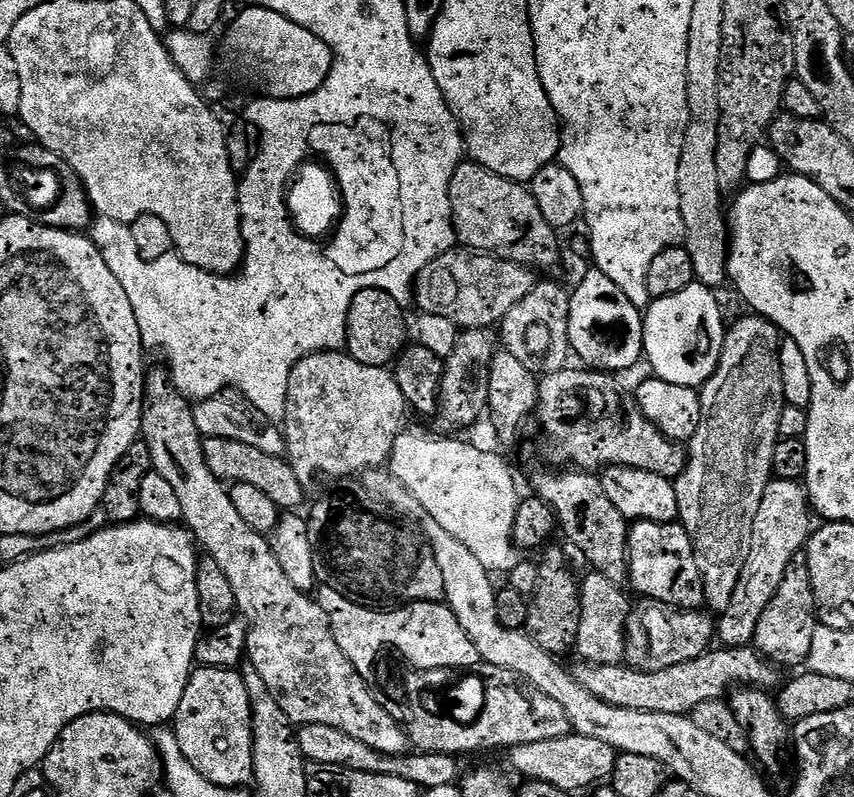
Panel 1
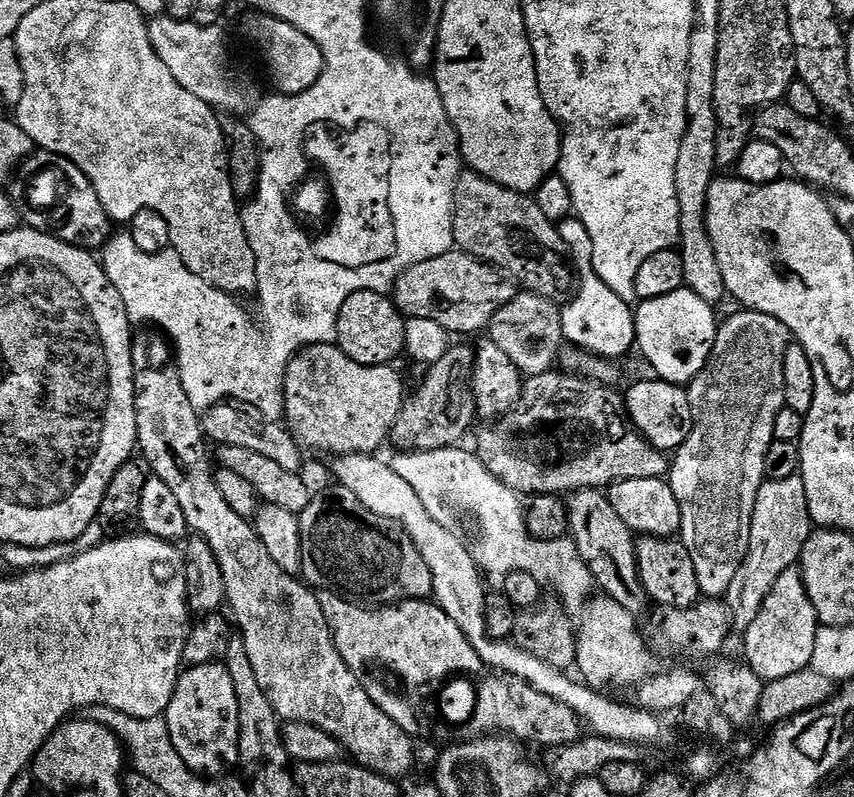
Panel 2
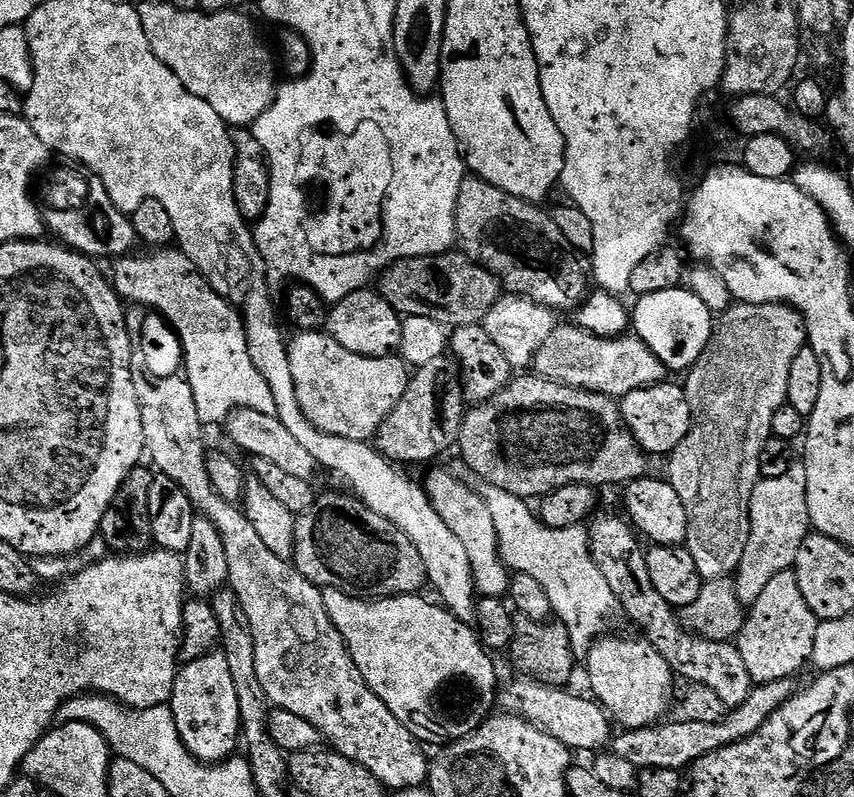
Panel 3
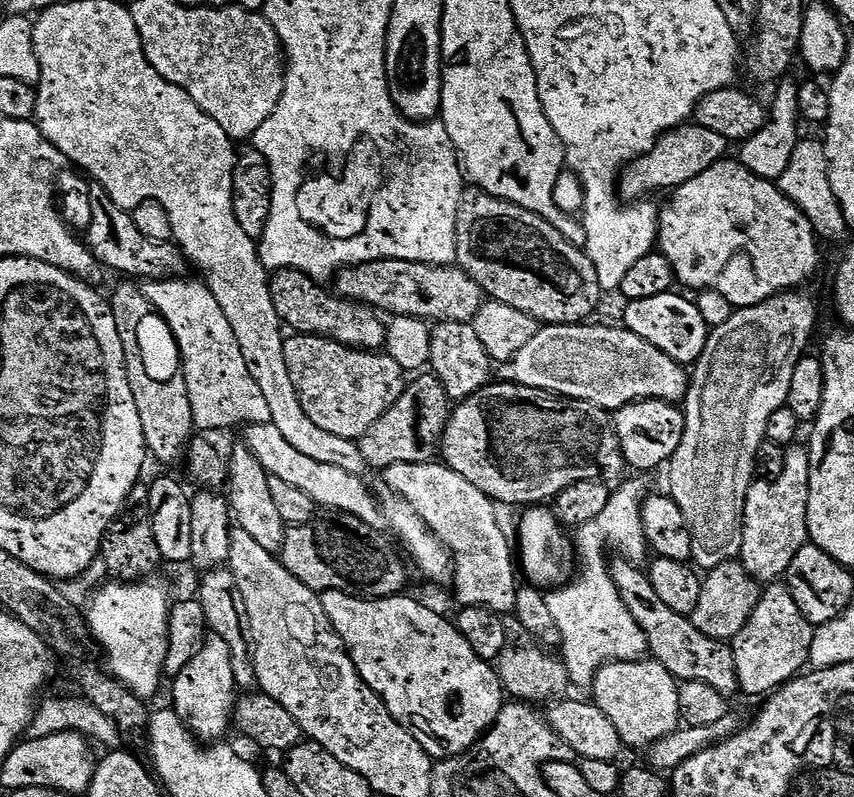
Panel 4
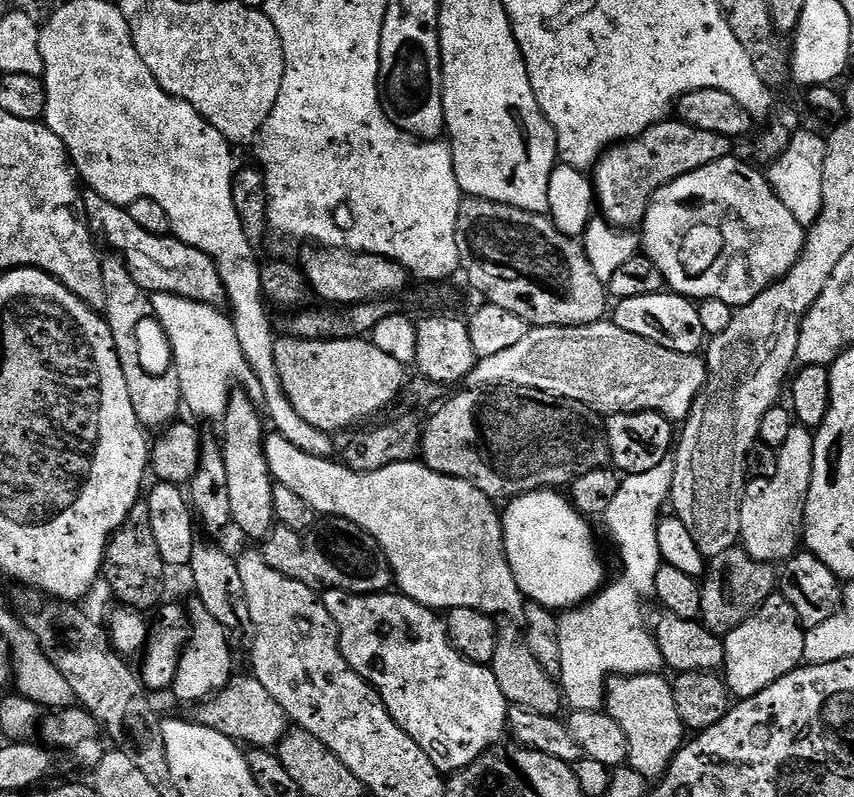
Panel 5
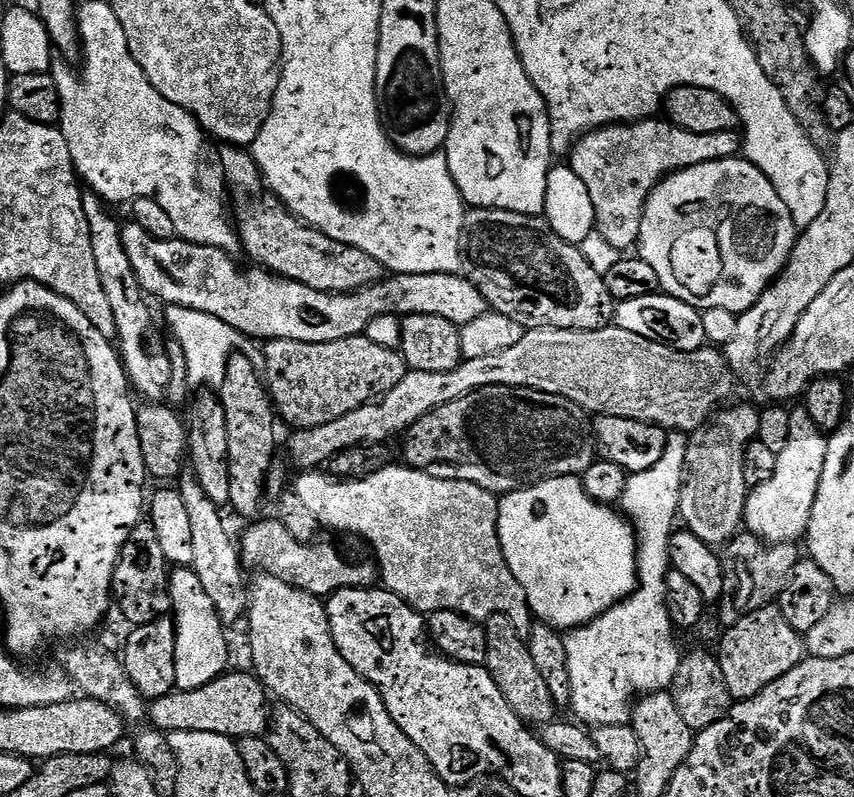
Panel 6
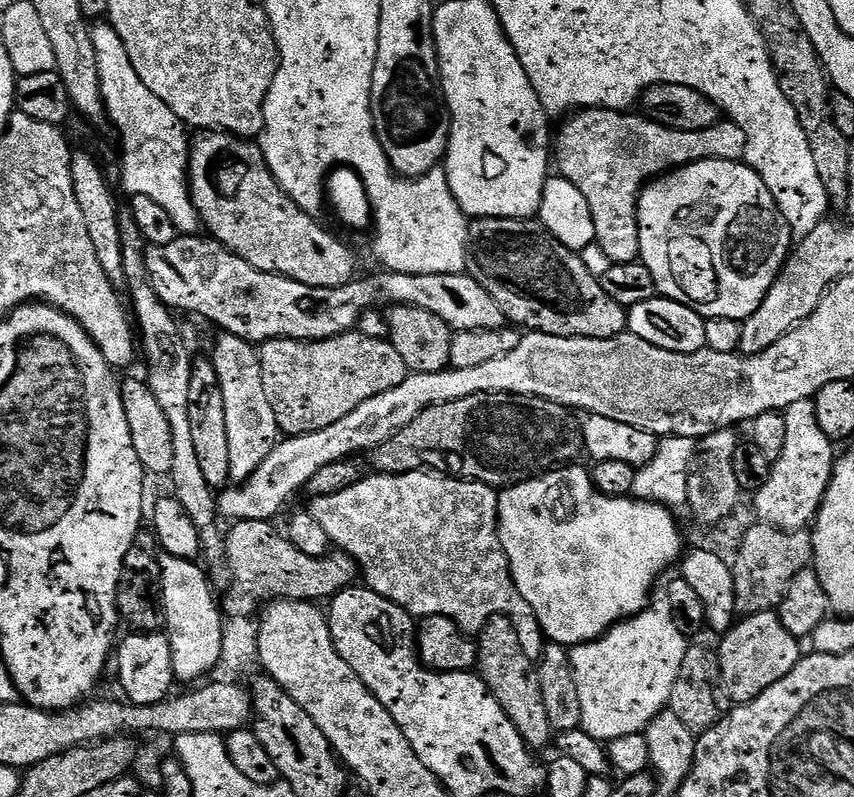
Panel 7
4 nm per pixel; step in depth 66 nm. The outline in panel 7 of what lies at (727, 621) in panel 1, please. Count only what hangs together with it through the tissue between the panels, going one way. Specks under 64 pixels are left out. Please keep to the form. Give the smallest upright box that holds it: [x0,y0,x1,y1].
[755,400,834,530]

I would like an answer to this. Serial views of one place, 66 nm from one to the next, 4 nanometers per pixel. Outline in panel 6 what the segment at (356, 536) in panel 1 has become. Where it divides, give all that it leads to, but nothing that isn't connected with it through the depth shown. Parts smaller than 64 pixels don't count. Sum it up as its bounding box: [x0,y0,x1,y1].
[238,519,377,598]

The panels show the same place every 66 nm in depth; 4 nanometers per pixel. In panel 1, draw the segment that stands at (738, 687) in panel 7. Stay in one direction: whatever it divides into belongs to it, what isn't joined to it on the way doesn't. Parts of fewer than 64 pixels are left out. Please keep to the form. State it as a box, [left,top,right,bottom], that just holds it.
[754,552,817,666]

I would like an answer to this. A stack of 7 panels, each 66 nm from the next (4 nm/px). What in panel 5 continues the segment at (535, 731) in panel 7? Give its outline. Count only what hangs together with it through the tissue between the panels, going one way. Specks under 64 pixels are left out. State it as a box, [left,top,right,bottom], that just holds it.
[490,618,562,717]

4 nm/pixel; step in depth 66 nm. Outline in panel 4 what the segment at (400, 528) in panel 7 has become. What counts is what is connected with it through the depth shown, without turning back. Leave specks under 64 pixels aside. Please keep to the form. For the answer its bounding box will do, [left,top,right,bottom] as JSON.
[246,424,518,614]

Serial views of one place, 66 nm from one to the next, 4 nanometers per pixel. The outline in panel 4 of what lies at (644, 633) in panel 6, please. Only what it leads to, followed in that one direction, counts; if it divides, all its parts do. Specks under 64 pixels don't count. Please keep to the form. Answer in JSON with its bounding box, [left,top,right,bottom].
[547,480,650,690]

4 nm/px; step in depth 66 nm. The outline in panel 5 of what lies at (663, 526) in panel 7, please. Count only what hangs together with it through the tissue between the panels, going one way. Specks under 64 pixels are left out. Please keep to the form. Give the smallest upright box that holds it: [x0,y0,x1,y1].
[502,490,605,610]

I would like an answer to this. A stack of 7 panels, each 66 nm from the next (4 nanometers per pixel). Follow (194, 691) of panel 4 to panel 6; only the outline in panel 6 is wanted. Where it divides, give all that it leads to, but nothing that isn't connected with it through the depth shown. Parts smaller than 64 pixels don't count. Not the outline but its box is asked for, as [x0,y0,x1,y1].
[168,566,229,691]

